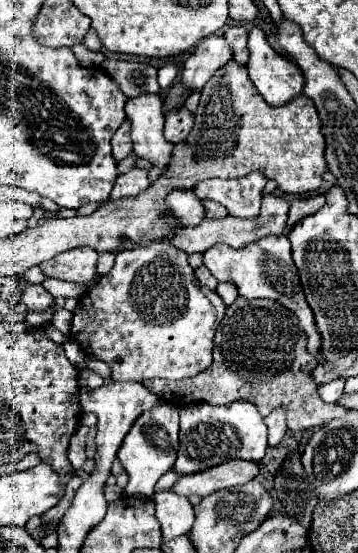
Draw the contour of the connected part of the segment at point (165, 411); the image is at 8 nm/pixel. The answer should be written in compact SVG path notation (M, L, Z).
M173 404L157 406L137 418L137 422L125 436L125 440L119 448L119 454L117 454L123 468L129 474L129 484L125 488L125 492L129 496L137 496L137 498L153 496L153 492L155 492L153 488L155 488L157 480L173 468L173 462L177 456L177 446L179 446L177 434L179 434L179 408Z

